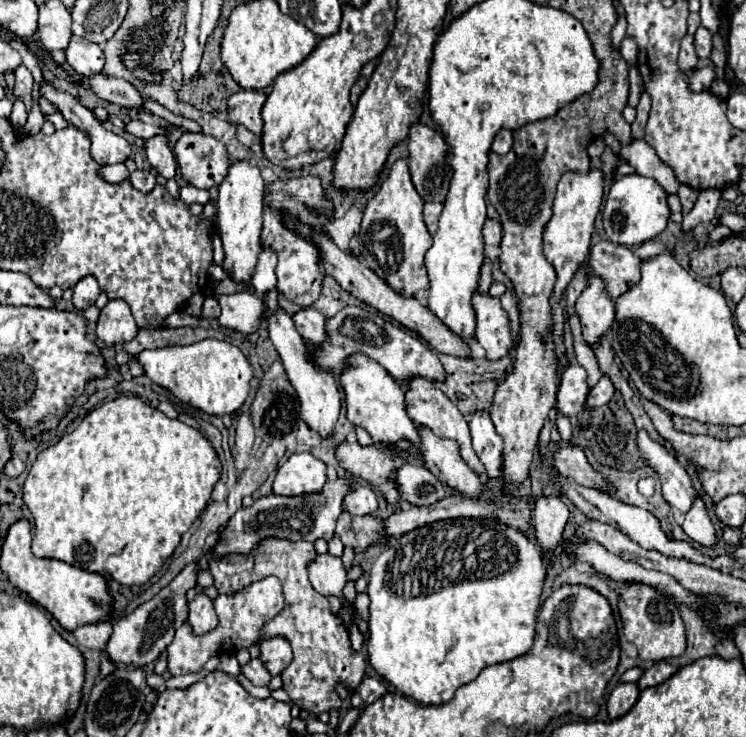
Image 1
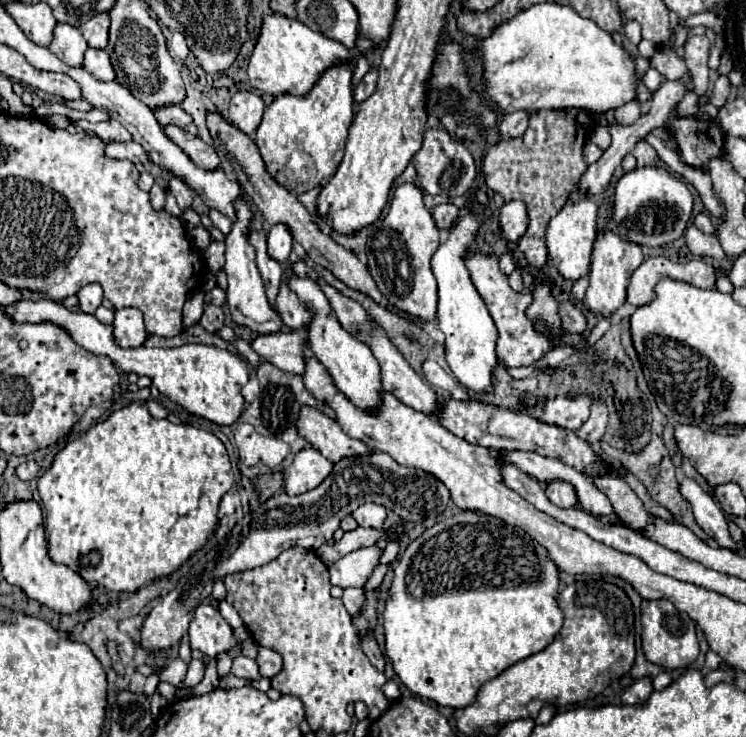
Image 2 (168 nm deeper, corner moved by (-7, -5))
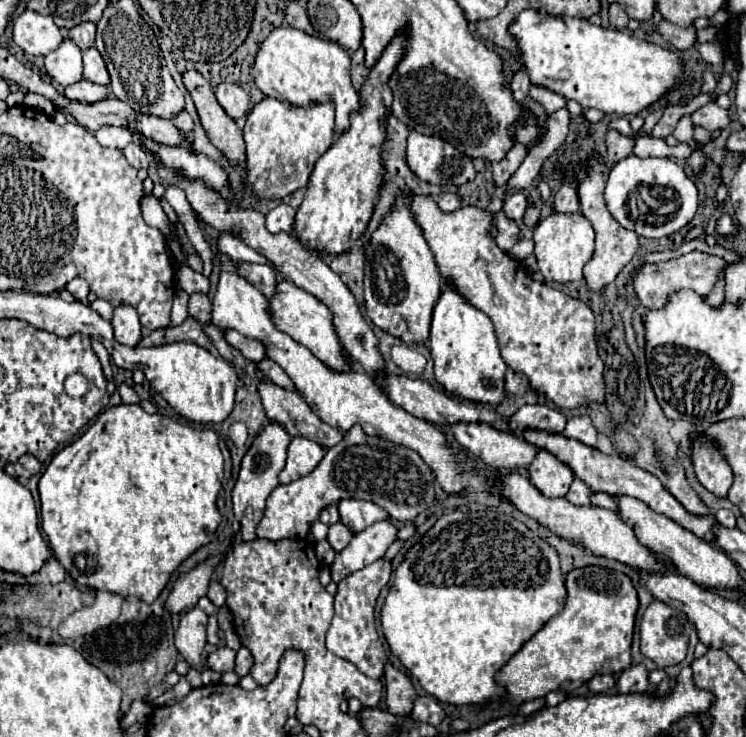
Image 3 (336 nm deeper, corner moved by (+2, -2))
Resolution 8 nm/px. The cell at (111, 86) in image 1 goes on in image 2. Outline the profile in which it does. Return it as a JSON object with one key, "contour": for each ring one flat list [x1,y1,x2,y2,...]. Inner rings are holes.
{"contour":[[169,104,169,106,161,106,161,108,153,108,153,114,155,114,155,118,157,118,157,122,161,126,175,124,179,128,185,128,185,126,191,124,191,116,187,116,179,104]]}

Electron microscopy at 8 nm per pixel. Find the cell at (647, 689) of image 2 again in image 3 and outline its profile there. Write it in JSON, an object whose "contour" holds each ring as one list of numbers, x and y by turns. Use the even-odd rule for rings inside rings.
{"contour":[[638,663,628,669,624,669,616,681,620,693,646,693,650,683,648,683,648,669]]}

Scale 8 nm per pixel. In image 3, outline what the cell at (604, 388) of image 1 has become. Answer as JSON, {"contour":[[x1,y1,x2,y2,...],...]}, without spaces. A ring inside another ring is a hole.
{"contour":[[586,415,570,419,566,423,562,435,568,437,568,439,576,439,576,441,588,445,588,447,596,447,596,429,592,427,590,417,586,417]]}

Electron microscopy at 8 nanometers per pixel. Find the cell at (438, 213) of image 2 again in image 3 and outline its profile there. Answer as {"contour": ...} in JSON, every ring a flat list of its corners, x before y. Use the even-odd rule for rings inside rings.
{"contour":[[438,193,434,195,434,199,442,211,456,211,462,207,462,199,458,193]]}

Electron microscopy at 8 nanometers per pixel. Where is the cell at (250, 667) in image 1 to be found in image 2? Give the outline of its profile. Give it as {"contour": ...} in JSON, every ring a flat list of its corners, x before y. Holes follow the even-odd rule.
{"contour":[[237,656,233,660,233,668,231,668,231,674,239,676,239,678,247,678,247,680,261,680,261,672,259,672,259,666,255,660,251,658,245,658,245,656]]}

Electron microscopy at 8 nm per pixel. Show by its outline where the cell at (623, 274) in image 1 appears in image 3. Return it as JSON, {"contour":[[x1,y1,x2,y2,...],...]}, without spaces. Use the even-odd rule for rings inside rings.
{"contour":[[692,251,688,255,682,255,678,259,672,259,672,261,666,261,666,263,646,263,636,279,634,279,634,291,638,295,638,301,650,309,662,309,668,301,668,297,680,289,692,289,696,291,700,297,708,297,718,281,718,275,722,269,730,267,728,261,724,261,722,257,716,257,716,255,708,255,708,253,702,253,702,251]]}

